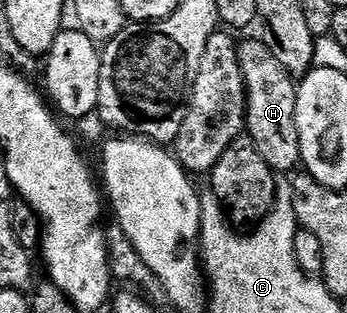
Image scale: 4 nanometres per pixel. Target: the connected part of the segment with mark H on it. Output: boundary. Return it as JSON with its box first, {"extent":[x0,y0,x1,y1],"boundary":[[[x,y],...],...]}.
{"extent":[238,39,302,173],"boundary":[[[261,39],[241,41],[238,44],[238,61],[246,83],[246,132],[251,136],[252,146],[275,173],[293,173],[293,168],[299,167],[302,158],[296,134],[298,90],[295,77],[282,69],[270,47]]]}

